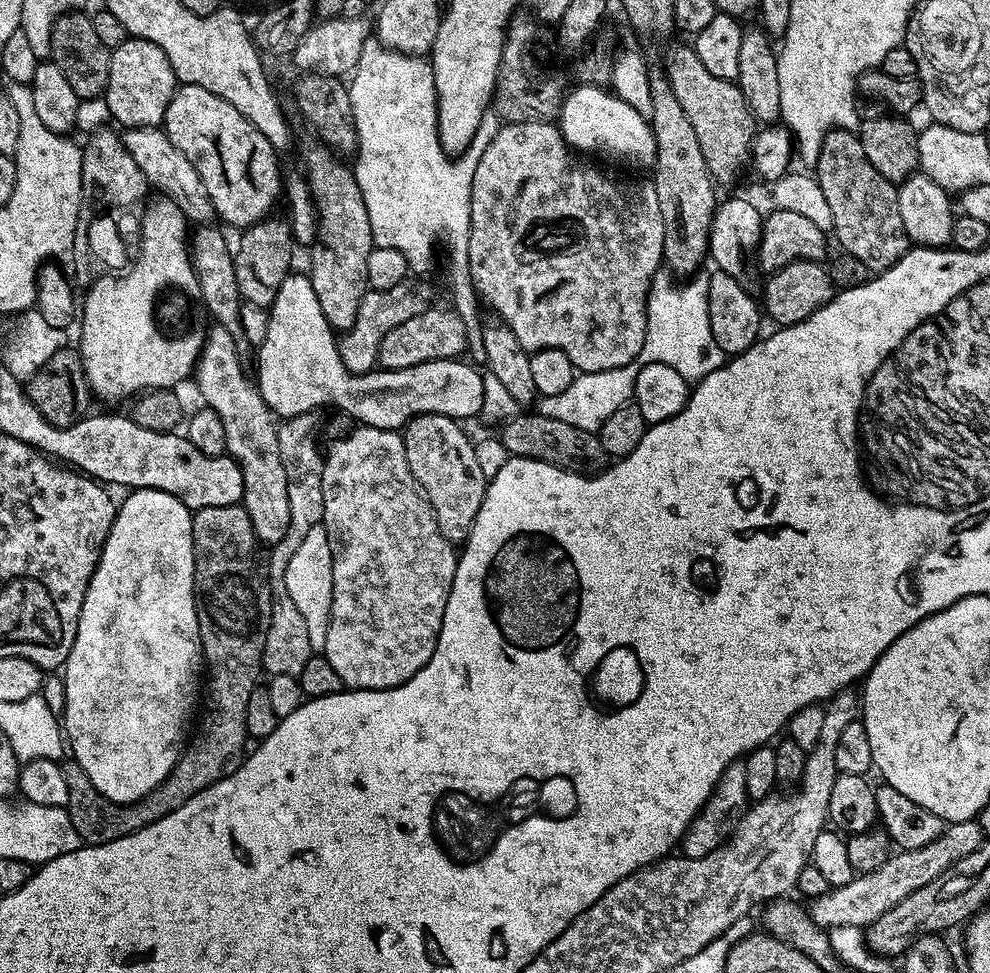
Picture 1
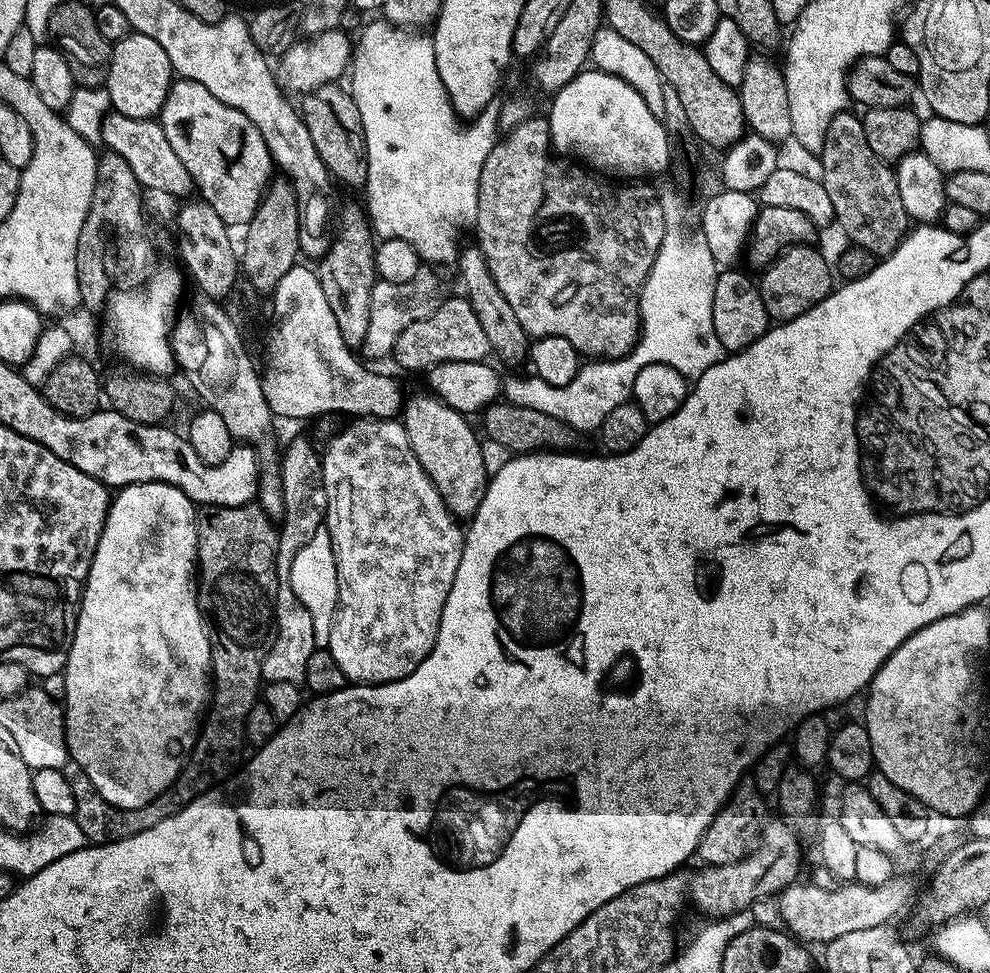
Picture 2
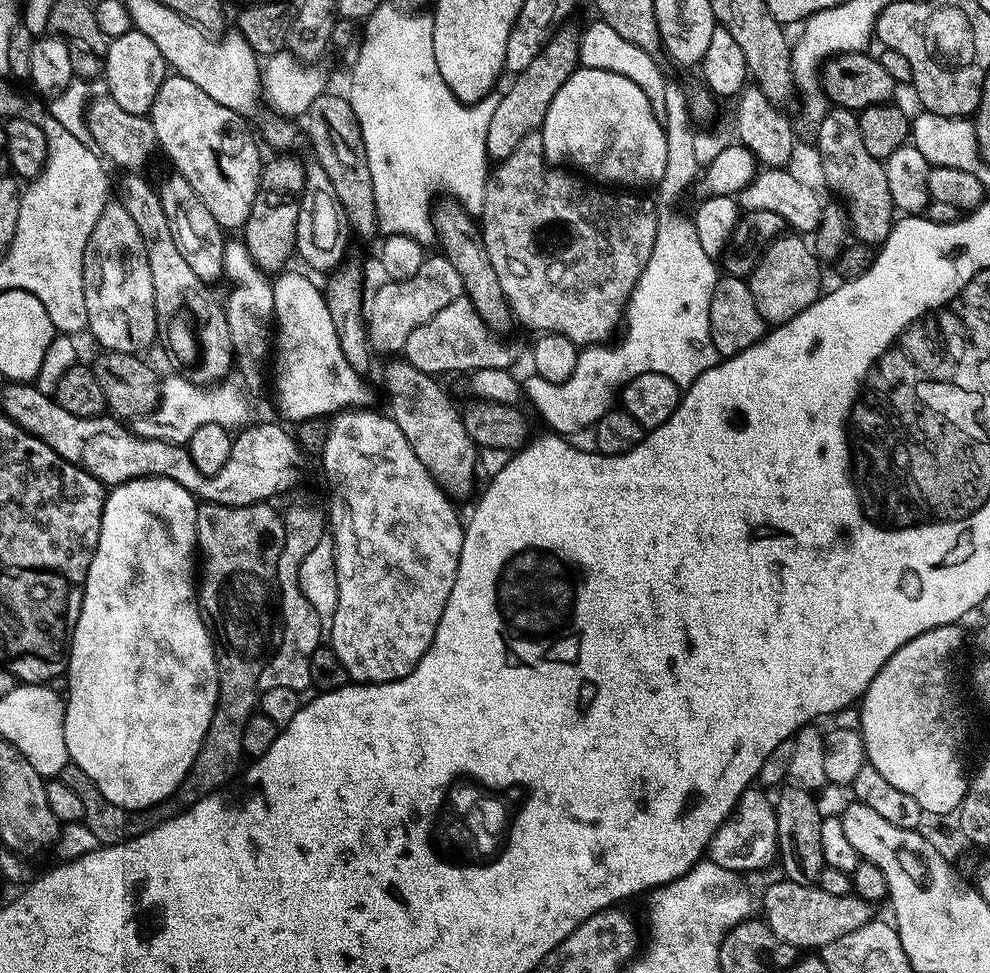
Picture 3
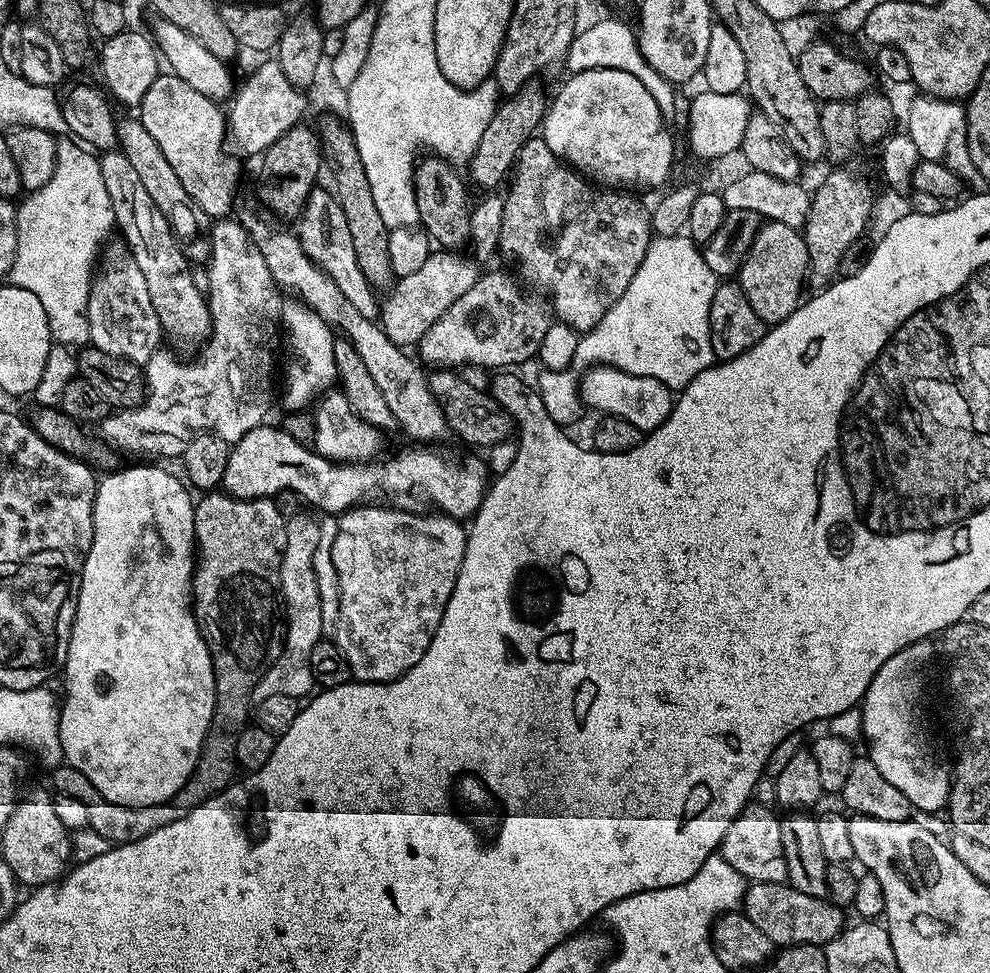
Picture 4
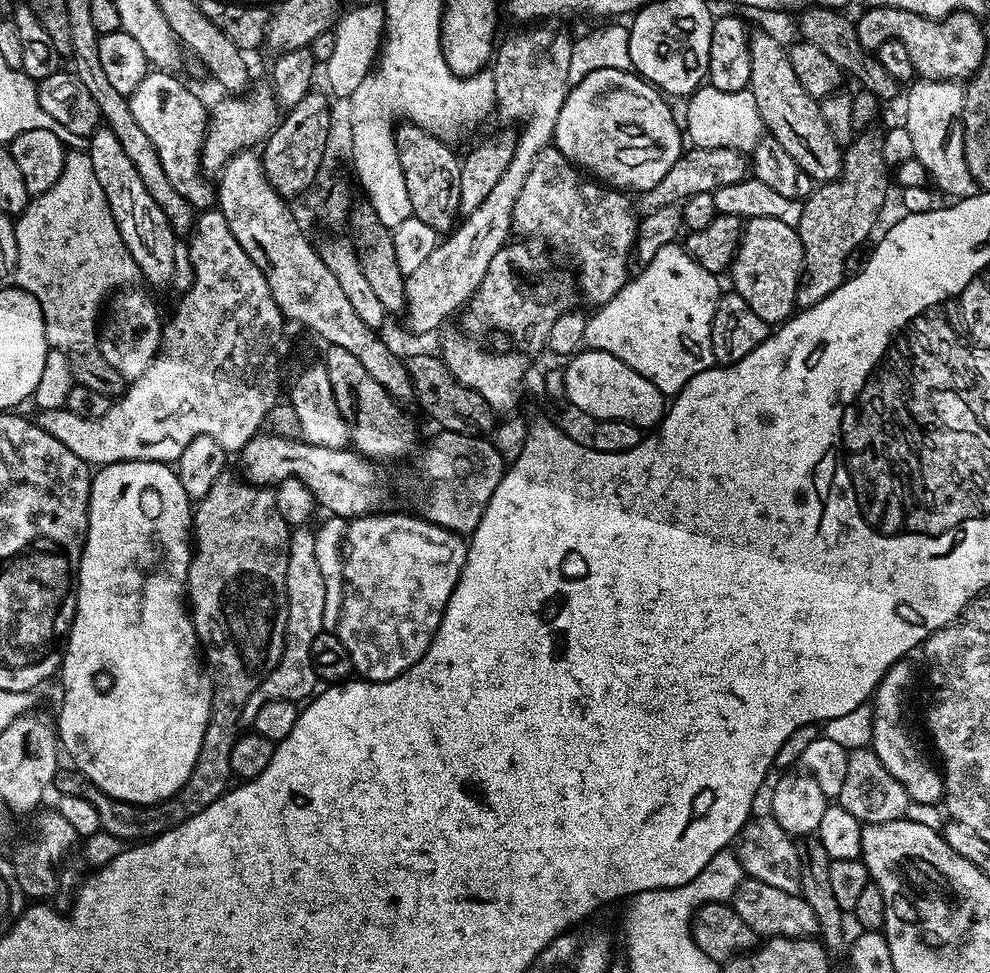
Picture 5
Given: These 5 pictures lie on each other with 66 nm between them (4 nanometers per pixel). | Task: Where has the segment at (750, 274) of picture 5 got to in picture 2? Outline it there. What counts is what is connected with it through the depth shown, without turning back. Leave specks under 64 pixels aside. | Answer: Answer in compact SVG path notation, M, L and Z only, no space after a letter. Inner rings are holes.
M796 244L793 248L784 249L763 269L761 276L764 277L759 277L758 287L762 302L769 317L776 322L793 320L806 314L806 310L818 306L818 302L825 300L834 291L833 265L812 244Z

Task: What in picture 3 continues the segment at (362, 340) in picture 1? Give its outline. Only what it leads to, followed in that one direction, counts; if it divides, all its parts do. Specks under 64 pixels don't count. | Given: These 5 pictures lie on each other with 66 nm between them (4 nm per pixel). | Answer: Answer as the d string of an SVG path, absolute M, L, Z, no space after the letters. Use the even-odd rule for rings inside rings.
M442 254L425 257L422 266L415 269L413 274L404 280L388 282L381 286L380 292L370 300L370 338L380 348L388 352L399 353L403 351L406 339L410 333L416 330L422 323L445 309L451 301L459 299L463 295L464 283L458 270Z

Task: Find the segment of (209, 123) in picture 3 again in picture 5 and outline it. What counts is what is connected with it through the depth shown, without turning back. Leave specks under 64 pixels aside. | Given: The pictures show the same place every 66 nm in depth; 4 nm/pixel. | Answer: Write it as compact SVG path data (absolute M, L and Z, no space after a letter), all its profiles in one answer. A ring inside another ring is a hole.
M168 70L149 71L142 82L138 82L138 90L134 90L127 99L135 121L154 146L166 178L170 178L170 186L174 186L174 190L178 190L178 194L182 194L182 198L193 209L211 209L214 188L202 179L200 167L200 148L203 146L204 133L208 131L210 115L206 104L204 108L203 102L180 82L176 74Z

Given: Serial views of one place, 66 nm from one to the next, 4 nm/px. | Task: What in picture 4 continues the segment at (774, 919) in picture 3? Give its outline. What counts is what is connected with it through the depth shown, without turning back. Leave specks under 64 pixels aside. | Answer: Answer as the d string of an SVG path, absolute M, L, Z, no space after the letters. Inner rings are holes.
M788 882L783 884L749 883L742 911L766 938L770 938L773 945L791 946L794 944L818 944L825 946L846 928L844 916L828 904L827 899L819 900L810 894L802 894L802 890L793 888Z

